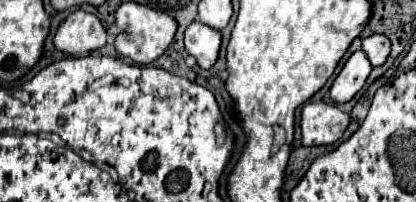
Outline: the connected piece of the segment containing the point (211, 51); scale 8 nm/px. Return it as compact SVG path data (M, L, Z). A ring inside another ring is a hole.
M192 22L186 28L184 46L186 46L186 52L196 58L200 68L210 70L218 58L220 40L222 40L222 36L218 30L212 30L210 26L206 26L202 22Z

